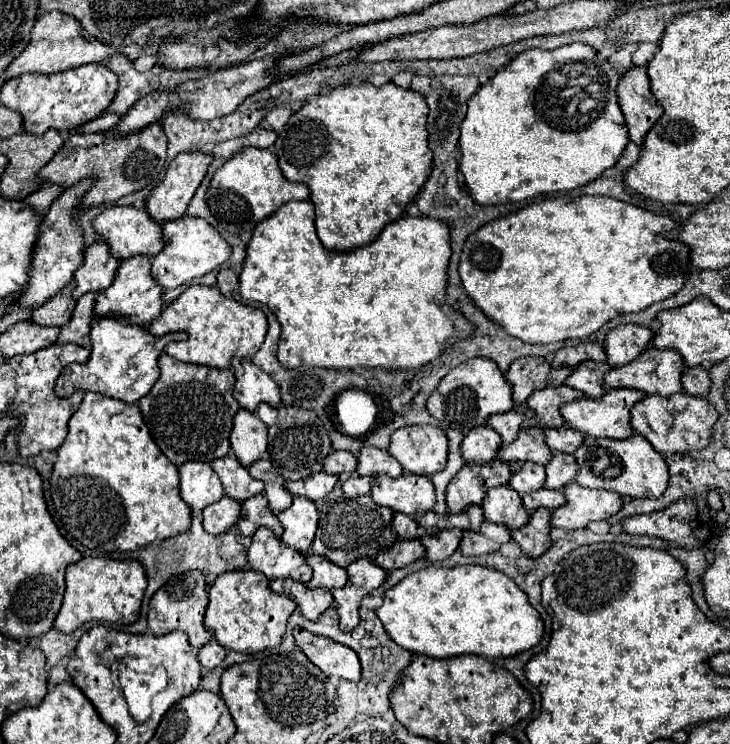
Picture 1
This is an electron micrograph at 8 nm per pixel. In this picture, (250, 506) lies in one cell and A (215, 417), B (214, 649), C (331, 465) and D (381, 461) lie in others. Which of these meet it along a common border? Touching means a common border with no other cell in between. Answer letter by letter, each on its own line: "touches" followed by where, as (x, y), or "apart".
A: apart
B: apart
C: apart
D: apart

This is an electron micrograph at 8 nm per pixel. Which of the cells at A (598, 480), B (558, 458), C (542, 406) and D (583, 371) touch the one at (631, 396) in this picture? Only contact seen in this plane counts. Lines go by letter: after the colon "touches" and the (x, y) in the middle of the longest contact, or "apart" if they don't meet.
A: touches (608, 437)
B: apart
C: touches (566, 403)
D: touches (595, 398)

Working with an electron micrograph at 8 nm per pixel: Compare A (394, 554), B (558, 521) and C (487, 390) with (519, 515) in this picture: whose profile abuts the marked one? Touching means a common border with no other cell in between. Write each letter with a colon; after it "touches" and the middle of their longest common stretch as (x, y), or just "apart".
A: apart
B: apart
C: apart

